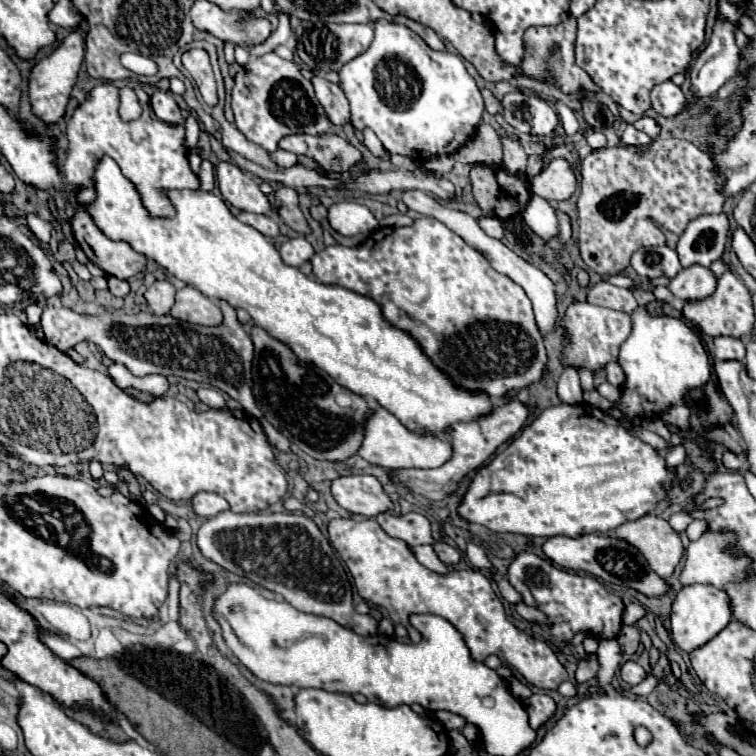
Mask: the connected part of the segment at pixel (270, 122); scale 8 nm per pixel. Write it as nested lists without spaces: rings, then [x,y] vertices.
[[[268,53],[264,57],[254,57],[240,73],[234,77],[236,85],[232,91],[232,111],[236,117],[238,131],[252,143],[264,147],[266,151],[276,151],[282,137],[294,133],[324,135],[330,133],[330,119],[320,107],[314,87],[302,77],[298,65]]]

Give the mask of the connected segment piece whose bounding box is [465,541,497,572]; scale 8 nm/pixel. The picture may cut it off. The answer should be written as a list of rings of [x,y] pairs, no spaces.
[[[471,541],[468,543],[465,555],[472,567],[478,569],[490,569],[491,571],[497,572],[497,569],[489,561],[483,548],[477,543]]]

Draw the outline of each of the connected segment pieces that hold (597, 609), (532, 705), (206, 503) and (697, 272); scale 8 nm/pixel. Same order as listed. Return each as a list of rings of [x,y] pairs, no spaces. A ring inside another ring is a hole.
[[[520,553],[508,567],[510,585],[522,595],[526,605],[540,609],[550,621],[550,633],[556,641],[570,641],[576,633],[590,633],[596,639],[614,639],[622,627],[624,603],[608,593],[602,583],[590,575],[578,575],[554,567],[534,553]]]
[[[534,693],[528,703],[524,701],[524,707],[528,707],[528,723],[532,729],[538,729],[542,723],[546,723],[554,711],[556,711],[556,703],[550,695],[546,693]]]
[[[202,491],[202,493],[196,493],[192,497],[192,511],[200,517],[210,519],[210,517],[214,517],[220,511],[226,511],[226,509],[228,509],[228,501],[218,497],[216,493],[204,493]]]
[[[692,265],[690,269],[682,269],[678,277],[670,281],[668,289],[680,301],[700,301],[714,293],[716,277],[710,273],[708,267]]]

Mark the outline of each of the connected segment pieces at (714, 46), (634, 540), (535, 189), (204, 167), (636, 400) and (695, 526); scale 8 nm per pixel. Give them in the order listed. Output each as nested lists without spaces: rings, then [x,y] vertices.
[[[716,17],[710,43],[698,55],[690,71],[692,91],[696,93],[696,97],[716,95],[716,91],[740,71],[742,53],[736,45],[734,29],[736,23]]]
[[[654,515],[628,521],[614,529],[610,535],[636,547],[648,561],[650,569],[664,581],[670,579],[682,557],[680,535],[668,525],[668,521]]]
[[[552,159],[544,171],[532,179],[532,193],[546,201],[570,199],[576,191],[576,175],[568,159]]]
[[[203,160],[200,169],[197,173],[198,179],[200,179],[200,187],[202,189],[208,189],[212,191],[214,189],[214,165],[209,160]]]
[[[644,307],[632,313],[632,333],[622,343],[618,363],[626,373],[622,385],[622,399],[616,407],[628,419],[652,419],[664,413],[670,405],[684,403],[684,395],[690,389],[704,387],[710,379],[708,353],[694,329],[686,325],[684,319],[660,315],[652,317]]]
[[[692,521],[692,523],[686,527],[686,537],[688,537],[690,541],[696,541],[696,539],[700,539],[700,535],[704,533],[704,529],[706,529],[706,523],[704,523],[704,521]]]

